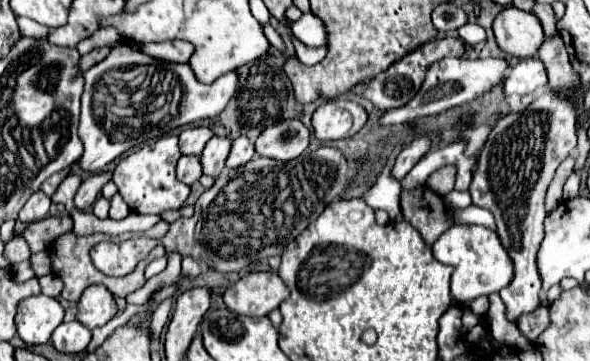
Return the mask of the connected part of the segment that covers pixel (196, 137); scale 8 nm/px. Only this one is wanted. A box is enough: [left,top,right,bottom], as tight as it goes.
[179,128,213,154]

